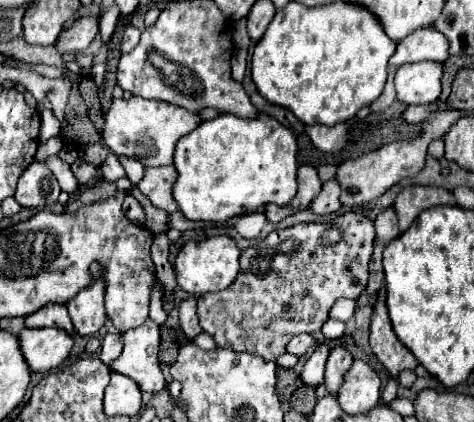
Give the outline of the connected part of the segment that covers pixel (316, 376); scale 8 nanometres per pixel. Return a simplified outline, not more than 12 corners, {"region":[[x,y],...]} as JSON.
{"region":[[318,344],[302,370],[302,382],[316,388],[324,382],[330,348]]}

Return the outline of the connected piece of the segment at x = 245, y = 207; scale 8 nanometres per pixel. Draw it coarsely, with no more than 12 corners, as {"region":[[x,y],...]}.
{"region":[[220,114],[178,140],[174,200],[208,222],[298,188],[294,130]]}

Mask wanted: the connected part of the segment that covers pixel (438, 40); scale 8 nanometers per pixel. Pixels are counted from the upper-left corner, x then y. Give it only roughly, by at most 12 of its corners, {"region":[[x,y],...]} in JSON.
{"region":[[434,28],[398,42],[389,66],[446,62],[450,42]]}

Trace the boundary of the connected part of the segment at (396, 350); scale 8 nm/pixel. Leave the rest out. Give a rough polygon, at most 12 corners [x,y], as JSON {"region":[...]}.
{"region":[[382,282],[370,324],[370,346],[396,376],[418,360],[398,340],[386,308]]}

